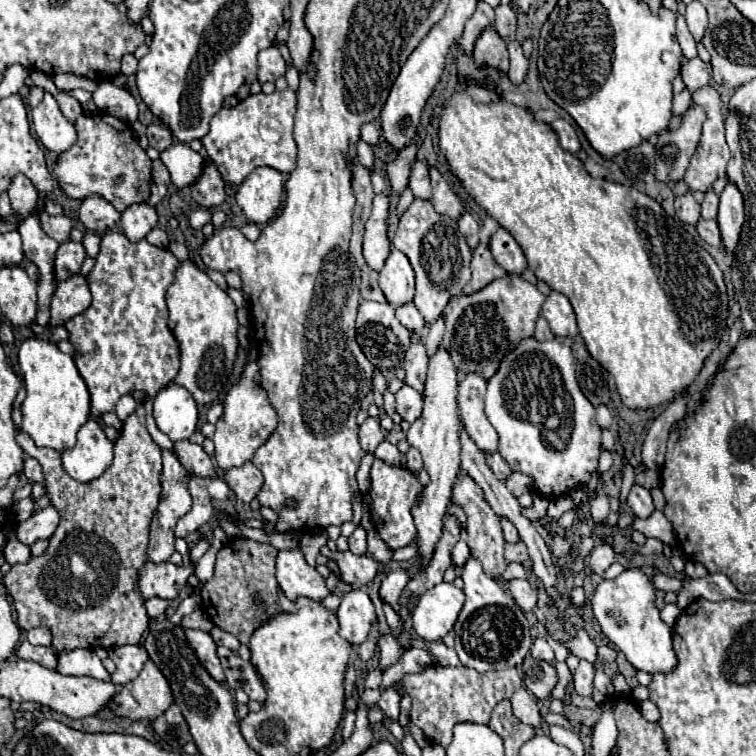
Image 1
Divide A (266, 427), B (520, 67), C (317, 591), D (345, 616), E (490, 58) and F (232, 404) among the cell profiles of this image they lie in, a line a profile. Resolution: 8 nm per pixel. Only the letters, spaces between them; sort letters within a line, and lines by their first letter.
A F
B
C
D
E

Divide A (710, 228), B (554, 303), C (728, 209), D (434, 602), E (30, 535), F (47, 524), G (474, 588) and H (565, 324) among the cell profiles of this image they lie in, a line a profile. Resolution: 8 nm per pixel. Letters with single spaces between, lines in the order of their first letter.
A
B H
C
D
E F
G

